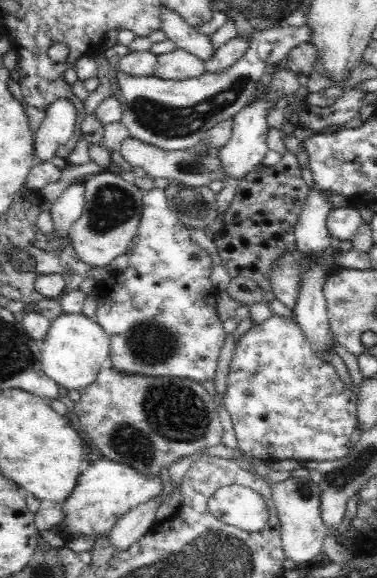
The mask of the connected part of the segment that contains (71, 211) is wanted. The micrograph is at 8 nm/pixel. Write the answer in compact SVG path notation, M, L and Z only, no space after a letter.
M73 183L51 204L54 230L59 237L68 235L69 227L79 219L85 205L85 185Z

